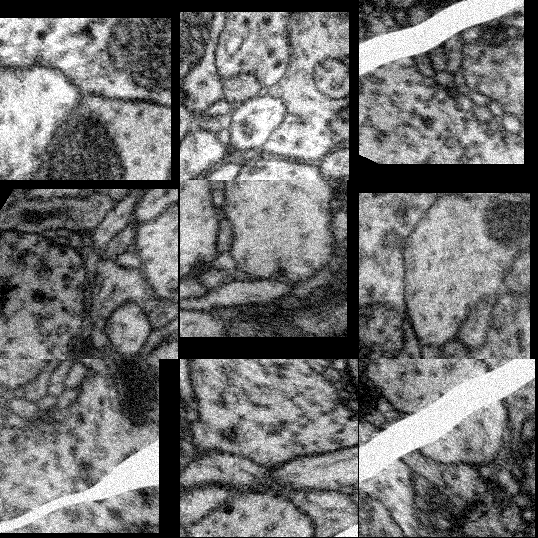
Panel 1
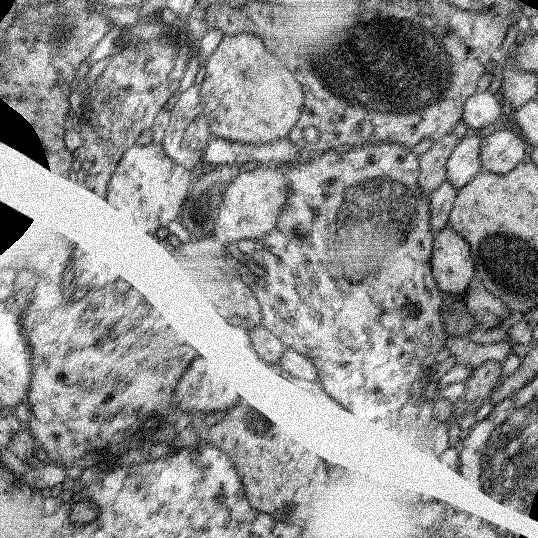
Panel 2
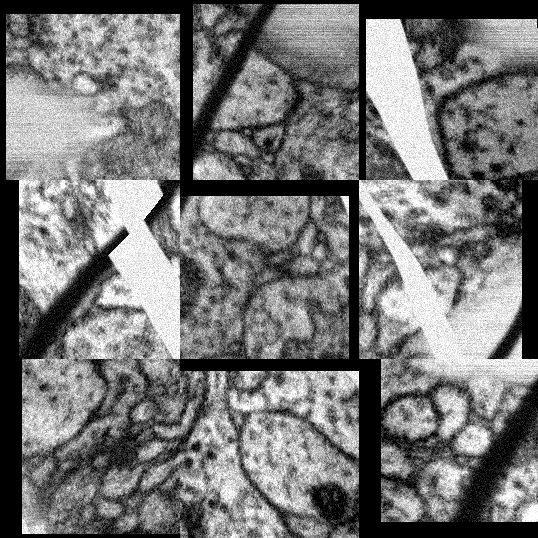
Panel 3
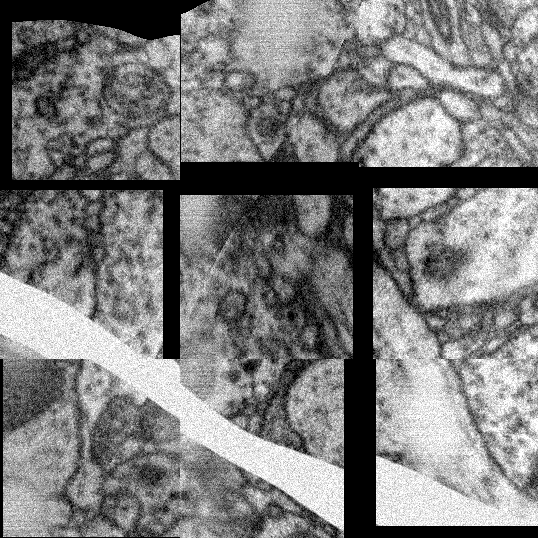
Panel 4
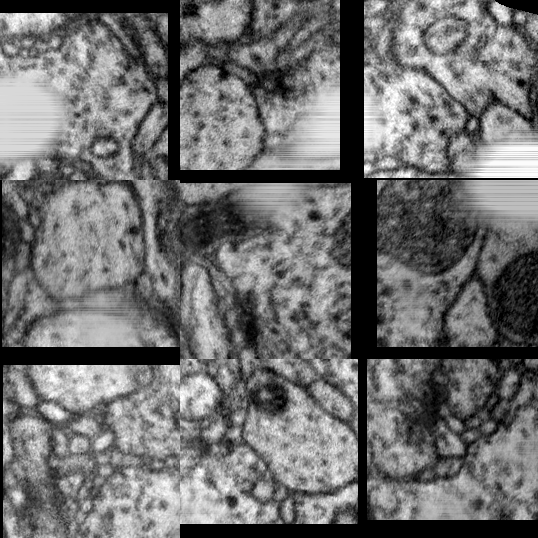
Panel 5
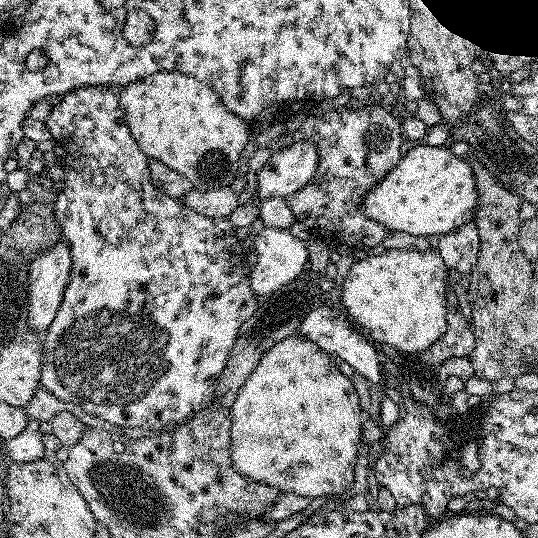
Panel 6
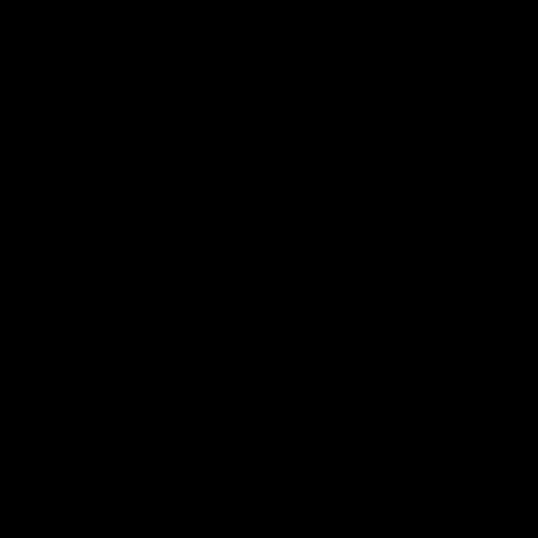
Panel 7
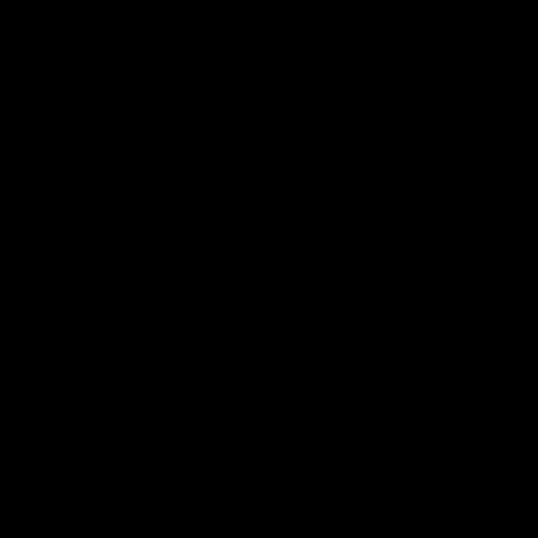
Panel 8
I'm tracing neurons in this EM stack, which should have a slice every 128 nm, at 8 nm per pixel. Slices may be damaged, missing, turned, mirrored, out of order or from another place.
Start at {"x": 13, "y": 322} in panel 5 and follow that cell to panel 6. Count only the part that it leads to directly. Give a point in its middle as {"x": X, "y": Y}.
{"x": 462, "y": 251}

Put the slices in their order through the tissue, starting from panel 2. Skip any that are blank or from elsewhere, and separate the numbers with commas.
2, 3, 6, 5, 1, 4

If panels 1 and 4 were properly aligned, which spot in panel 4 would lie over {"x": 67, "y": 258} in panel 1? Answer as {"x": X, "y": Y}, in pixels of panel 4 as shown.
{"x": 395, "y": 27}

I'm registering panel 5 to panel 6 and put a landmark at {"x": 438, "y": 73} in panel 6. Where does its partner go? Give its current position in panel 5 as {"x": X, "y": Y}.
{"x": 47, "y": 480}

